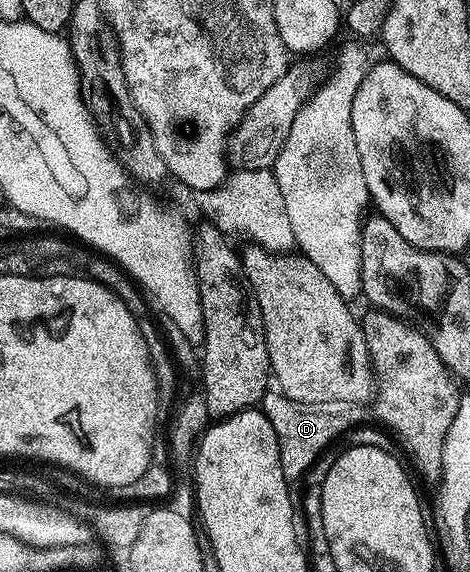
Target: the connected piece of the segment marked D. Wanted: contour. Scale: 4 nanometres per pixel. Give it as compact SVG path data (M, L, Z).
M268 392L263 396L261 409L269 424L273 424L273 432L277 432L277 444L281 452L281 472L285 472L288 480L302 479L346 430L347 433L354 431L356 426L364 425L365 422L364 403L349 400L305 404L297 400L289 400L282 392Z

